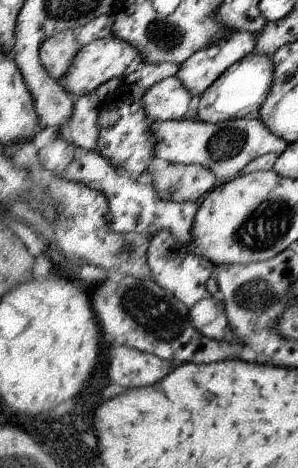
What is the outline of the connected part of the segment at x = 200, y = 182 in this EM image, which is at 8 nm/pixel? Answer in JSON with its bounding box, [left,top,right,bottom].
[149,163,219,203]

